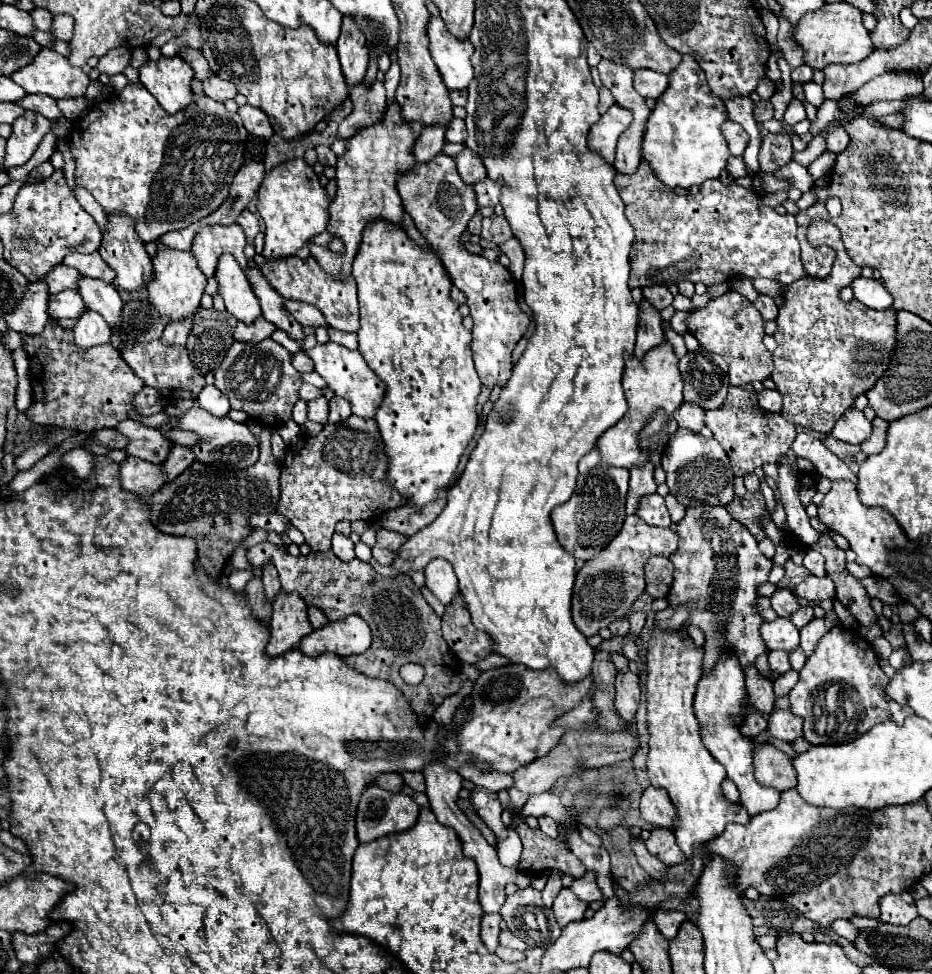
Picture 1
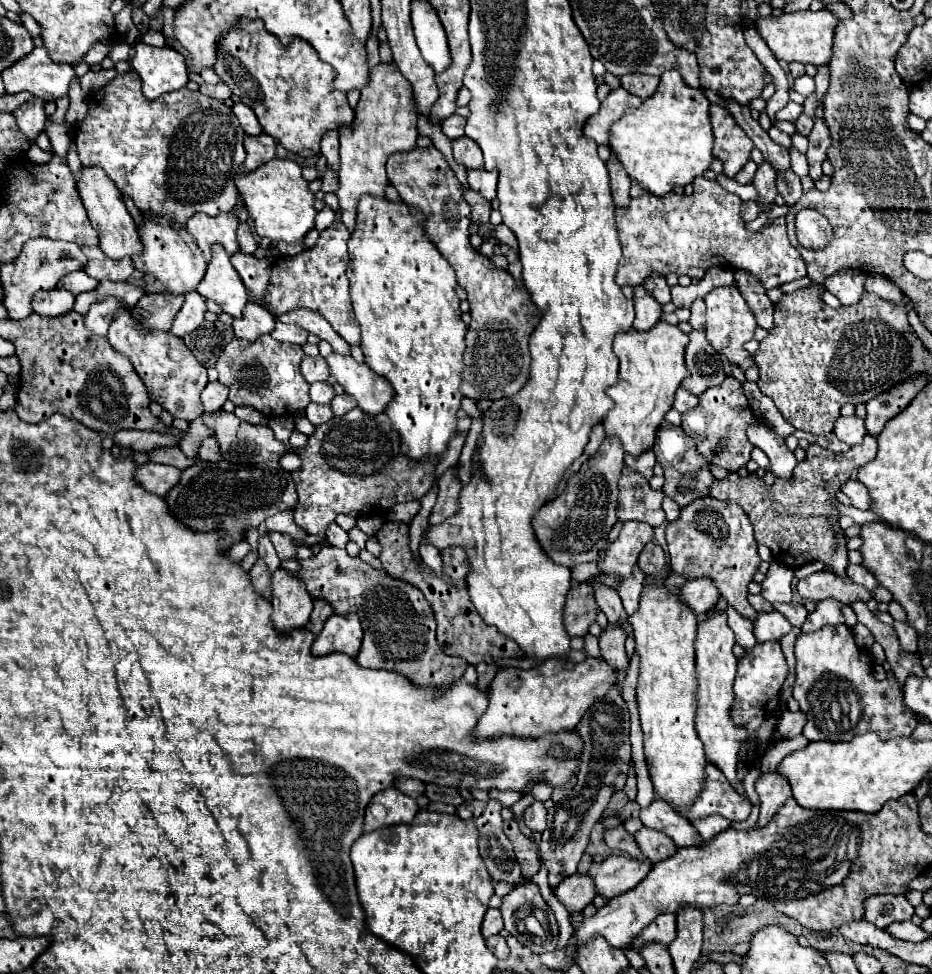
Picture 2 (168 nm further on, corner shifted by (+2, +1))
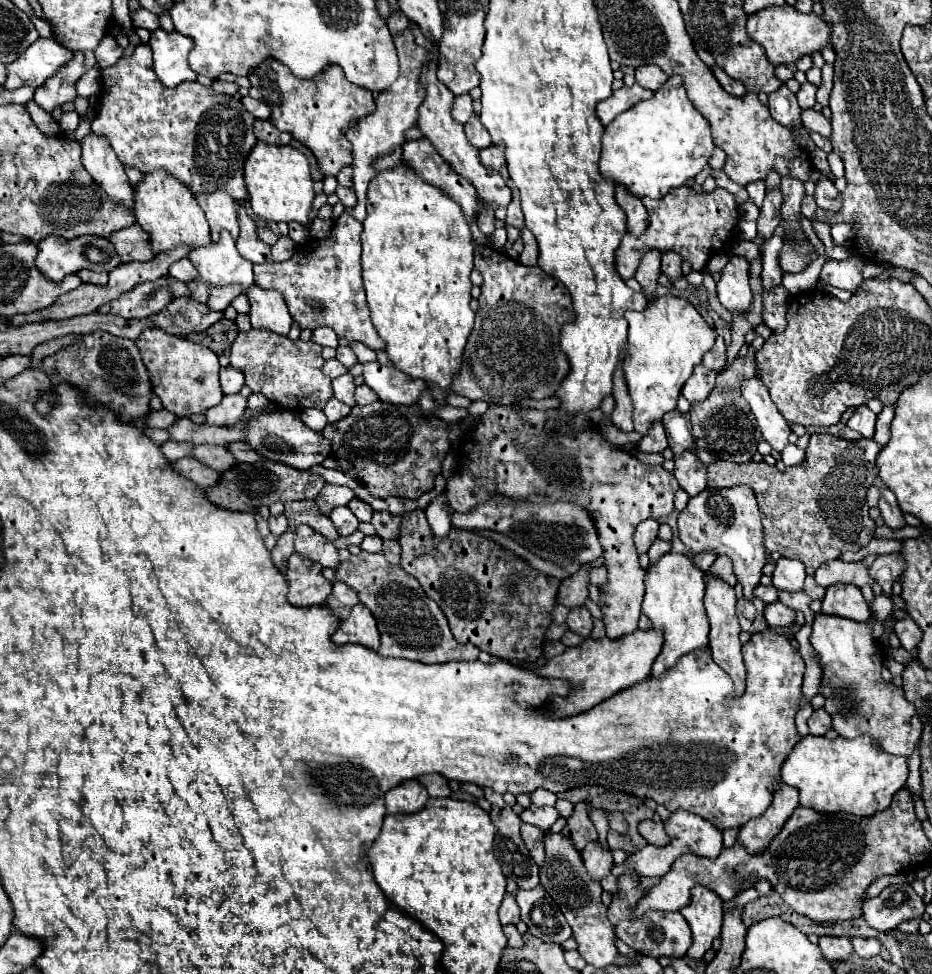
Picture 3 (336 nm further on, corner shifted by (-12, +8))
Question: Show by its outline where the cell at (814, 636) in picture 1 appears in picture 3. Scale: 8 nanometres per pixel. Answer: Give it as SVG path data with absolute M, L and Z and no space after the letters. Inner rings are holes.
M834 584L826 590L826 596L822 600L822 612L824 614L836 614L842 618L850 618L856 622L868 622L872 612L868 602L864 600L858 586L846 586L846 584Z

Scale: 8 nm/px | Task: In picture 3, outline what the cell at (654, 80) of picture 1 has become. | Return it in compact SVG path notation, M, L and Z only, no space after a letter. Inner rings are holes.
M654 64L636 68L636 82L638 82L642 88L658 90L658 88L666 82L666 78L668 78L668 76L666 76L658 66L654 66Z

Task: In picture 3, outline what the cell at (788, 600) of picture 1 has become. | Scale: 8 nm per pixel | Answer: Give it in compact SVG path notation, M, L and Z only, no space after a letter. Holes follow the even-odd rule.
M780 558L776 562L776 570L772 574L772 584L778 590L786 590L786 592L798 592L802 590L806 572L804 572L804 564L800 560L790 560L790 558Z

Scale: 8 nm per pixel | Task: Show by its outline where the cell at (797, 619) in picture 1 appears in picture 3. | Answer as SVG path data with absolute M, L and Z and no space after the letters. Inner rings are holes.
M780 590L780 592L778 592L778 600L780 600L782 604L786 604L788 608L792 608L792 610L804 612L806 624L812 624L814 612L810 610L810 602L812 602L810 596L806 596L804 592L784 592L784 590Z

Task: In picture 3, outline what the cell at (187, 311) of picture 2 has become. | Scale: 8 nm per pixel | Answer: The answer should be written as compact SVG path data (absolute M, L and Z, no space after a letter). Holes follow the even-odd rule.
M228 284L224 288L210 288L210 300L208 306L212 310L224 310L226 306L230 306L230 302L242 294L242 288L238 288L236 284Z

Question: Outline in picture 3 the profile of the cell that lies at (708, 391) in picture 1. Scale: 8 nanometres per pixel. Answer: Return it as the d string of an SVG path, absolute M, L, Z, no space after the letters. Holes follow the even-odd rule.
M718 336L716 338L716 344L710 352L706 352L702 364L708 368L708 370L714 370L714 372L720 372L726 364L726 344L724 344L724 338Z

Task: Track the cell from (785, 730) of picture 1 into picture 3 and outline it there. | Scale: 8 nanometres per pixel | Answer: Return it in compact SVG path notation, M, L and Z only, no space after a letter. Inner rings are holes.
M824 708L814 710L814 714L808 720L808 728L810 728L810 734L824 736L828 732L828 728L832 728L832 720L828 720L828 712Z

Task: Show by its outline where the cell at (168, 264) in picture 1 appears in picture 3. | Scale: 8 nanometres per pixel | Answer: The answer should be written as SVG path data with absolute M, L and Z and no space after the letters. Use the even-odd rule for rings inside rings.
M150 172L144 174L144 178L134 186L134 212L138 224L150 232L152 246L158 252L164 252L178 242L186 242L194 248L210 244L210 230L206 216L202 208L198 208L196 198L180 180L174 180L172 176L166 176L166 172Z

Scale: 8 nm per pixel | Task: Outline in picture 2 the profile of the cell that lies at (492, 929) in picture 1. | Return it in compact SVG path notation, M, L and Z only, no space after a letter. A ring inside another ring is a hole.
M488 909L484 915L484 923L482 923L482 935L488 939L492 935L498 935L504 929L502 925L502 915L498 909Z

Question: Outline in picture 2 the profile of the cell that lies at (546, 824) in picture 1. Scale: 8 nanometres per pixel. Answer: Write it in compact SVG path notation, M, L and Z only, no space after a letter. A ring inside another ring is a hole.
M534 801L534 805L530 805L524 811L524 823L532 829L532 831L544 831L546 827L546 809L542 805L542 801Z

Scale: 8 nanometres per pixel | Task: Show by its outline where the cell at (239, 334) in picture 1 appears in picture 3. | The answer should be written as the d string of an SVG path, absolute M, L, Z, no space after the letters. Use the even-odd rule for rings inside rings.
M256 284L246 292L250 300L250 322L252 328L270 328L276 334L288 334L292 326L290 312L286 308L284 296L278 290L264 290Z

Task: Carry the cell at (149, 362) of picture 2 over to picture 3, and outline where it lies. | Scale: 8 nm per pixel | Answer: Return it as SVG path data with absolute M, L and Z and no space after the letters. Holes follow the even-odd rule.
M156 328L144 330L142 336L138 336L136 346L138 346L144 366L150 374L152 388L158 394L158 398L162 400L166 410L170 410L178 418L184 418L184 416L190 416L196 412L206 412L208 408L220 404L220 400L224 396L220 382L218 382L220 364L218 364L218 356L214 352L210 352L206 346L188 342L174 334L160 332Z

